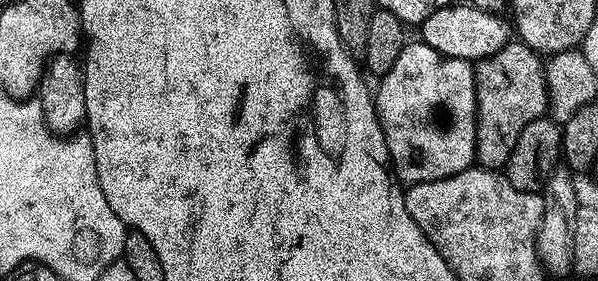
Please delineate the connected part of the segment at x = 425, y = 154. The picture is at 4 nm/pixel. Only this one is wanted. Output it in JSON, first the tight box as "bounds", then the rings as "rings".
{"bounds":[374,42,477,185],"rings":[[[422,42],[404,44],[393,70],[389,70],[378,81],[379,89],[374,89],[375,109],[379,115],[379,125],[385,134],[387,154],[394,175],[404,185],[433,182],[446,176],[461,174],[476,163],[475,143],[477,124],[475,108],[475,64],[470,60],[441,56],[433,46]]]}

